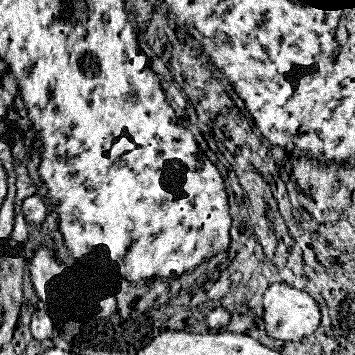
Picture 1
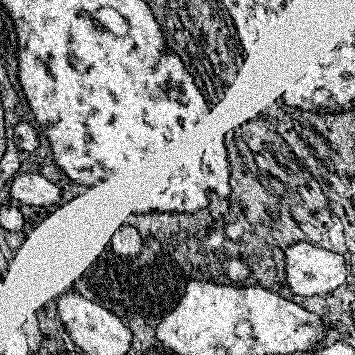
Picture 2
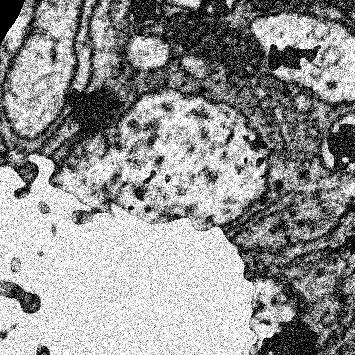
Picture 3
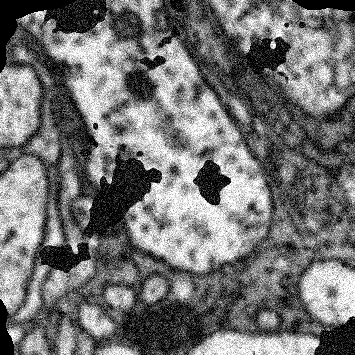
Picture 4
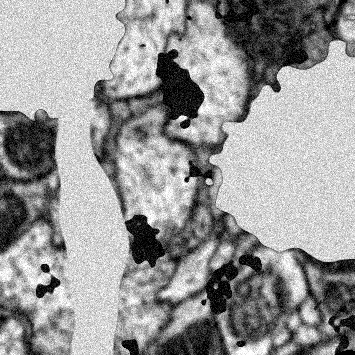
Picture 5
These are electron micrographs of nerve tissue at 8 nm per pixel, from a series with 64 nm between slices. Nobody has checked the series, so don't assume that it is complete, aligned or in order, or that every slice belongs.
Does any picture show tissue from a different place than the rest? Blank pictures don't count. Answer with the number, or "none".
5

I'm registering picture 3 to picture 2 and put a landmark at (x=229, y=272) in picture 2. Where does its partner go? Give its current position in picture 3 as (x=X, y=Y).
(x=298, y=96)

